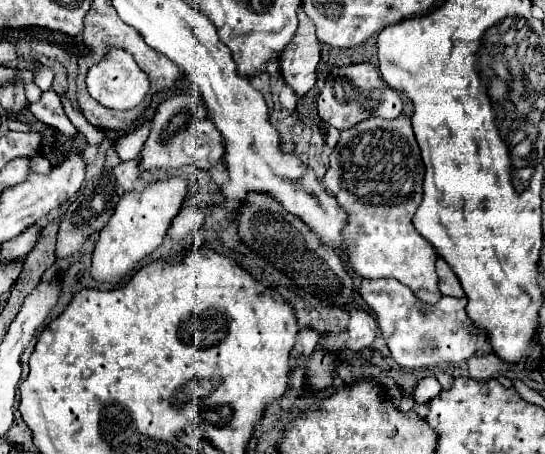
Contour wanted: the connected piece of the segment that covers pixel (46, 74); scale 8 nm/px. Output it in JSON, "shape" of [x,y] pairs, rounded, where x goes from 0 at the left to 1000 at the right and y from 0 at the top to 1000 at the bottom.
{"shape":[[[81,150],[81,154],[70,154],[66,159],[66,172],[62,172],[62,185],[73,194],[73,198],[88,198],[95,189],[95,172],[99,172],[99,159]]]}

